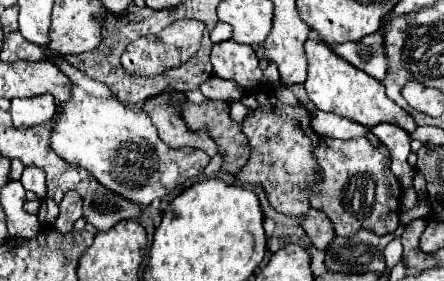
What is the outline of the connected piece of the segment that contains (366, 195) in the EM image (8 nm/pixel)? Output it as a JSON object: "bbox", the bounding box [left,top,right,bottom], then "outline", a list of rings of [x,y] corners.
{"bbox":[310,137,402,237],"outline":[[[356,137],[356,139],[348,139],[348,141],[320,139],[318,145],[312,147],[312,153],[314,153],[316,161],[318,161],[320,181],[312,187],[310,205],[316,207],[316,209],[322,209],[328,215],[336,235],[350,237],[358,229],[368,229],[368,231],[372,231],[376,235],[388,235],[388,233],[396,231],[398,221],[400,221],[398,213],[400,213],[402,185],[394,177],[394,173],[390,171],[390,153],[388,153],[388,149],[384,145],[374,149],[364,137]]]}

